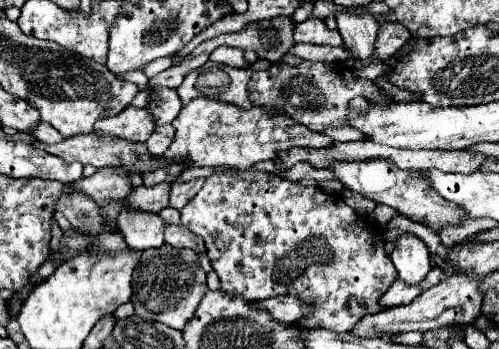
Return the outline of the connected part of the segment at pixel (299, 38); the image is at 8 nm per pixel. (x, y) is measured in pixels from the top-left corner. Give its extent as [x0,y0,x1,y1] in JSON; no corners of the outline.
[295,19,341,45]

